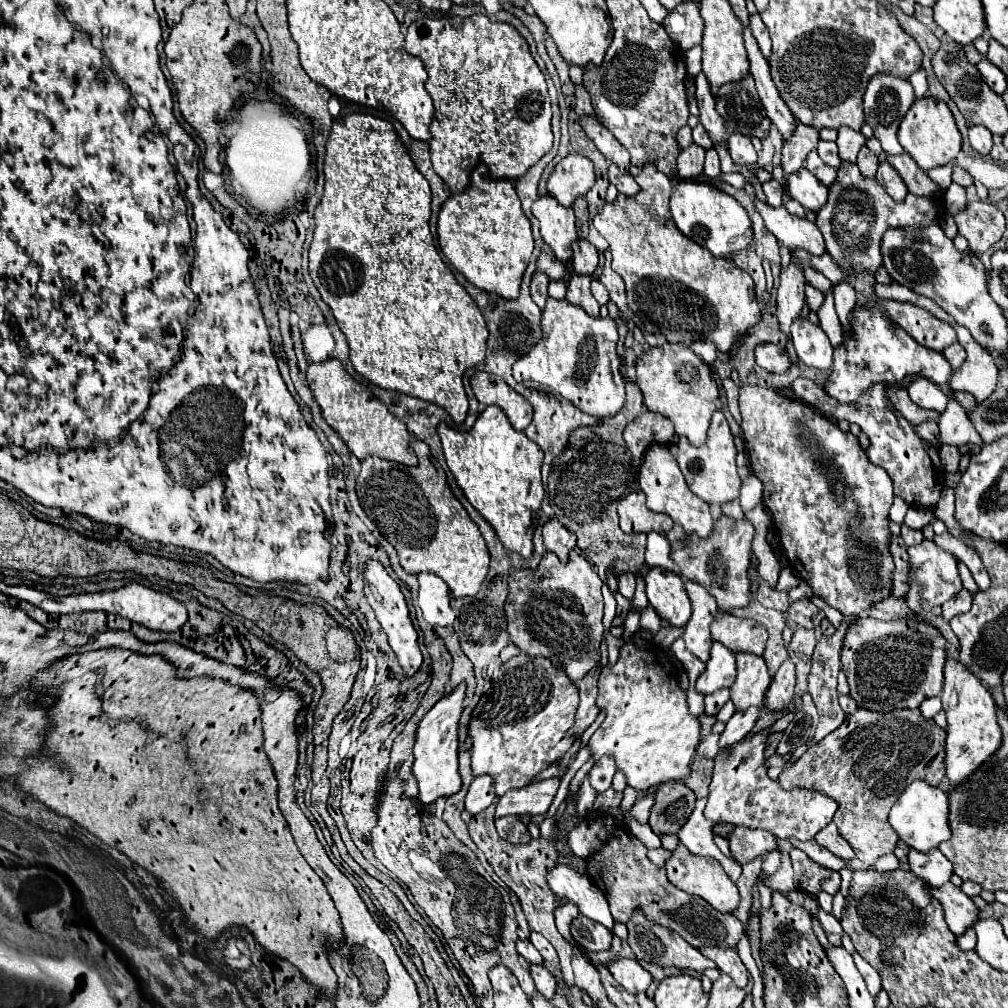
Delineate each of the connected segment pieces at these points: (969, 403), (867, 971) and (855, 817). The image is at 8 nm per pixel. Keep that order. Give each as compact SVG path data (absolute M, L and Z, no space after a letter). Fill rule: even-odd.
M952 391L948 397L954 399L954 401L958 401L960 407L962 407L966 413L968 413L970 409L974 409L974 405L978 405L976 399L974 399L970 393L964 393L964 391Z
M854 953L852 955L854 957L854 963L856 963L856 967L858 967L858 971L862 973L862 977L864 977L864 981L866 981L866 985L868 985L868 991L870 991L870 995L875 997L878 994L878 991L882 989L882 979L880 979L880 975L878 975L878 971L872 967L872 965L868 965L858 953Z
M858 707L856 713L846 715L846 721L842 727L832 731L822 741L814 743L790 769L784 769L778 777L778 783L782 789L814 789L818 793L824 793L832 797L838 803L838 811L834 815L834 823L840 831L840 835L848 841L848 845L854 849L856 857L872 867L880 855L894 853L898 835L888 823L888 813L902 793L906 785L910 785L914 779L922 779L932 787L938 787L944 779L944 743L946 743L946 731L940 729L934 719L924 719L920 709L894 709L888 713L876 713L870 709Z

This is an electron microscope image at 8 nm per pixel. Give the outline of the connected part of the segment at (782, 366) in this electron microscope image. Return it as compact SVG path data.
M774 343L758 345L754 351L754 357L756 357L756 363L770 373L786 373L790 369L790 361L788 361L786 351Z

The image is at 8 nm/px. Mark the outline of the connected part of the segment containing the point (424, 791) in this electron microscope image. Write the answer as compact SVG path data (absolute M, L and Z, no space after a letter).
M458 685L450 695L442 697L442 701L438 701L418 725L412 773L420 787L418 799L424 805L434 803L438 797L450 797L462 787L462 779L458 775L458 721L464 709L464 693L466 685Z

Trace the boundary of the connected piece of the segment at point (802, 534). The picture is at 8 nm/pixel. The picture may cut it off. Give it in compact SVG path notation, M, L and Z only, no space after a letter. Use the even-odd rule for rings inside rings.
M744 385L740 389L740 397L738 397L738 403L740 403L740 413L742 413L742 435L744 435L744 441L746 441L746 451L748 451L748 459L750 459L750 467L752 467L752 473L762 481L764 485L764 493L762 493L762 503L764 507L772 513L772 521L780 533L780 543L786 551L788 557L796 559L792 563L794 571L798 573L798 577L802 581L806 581L814 595L820 597L824 603L828 603L830 607L838 609L842 615L850 617L850 615L858 615L862 611L868 611L872 609L874 603L882 601L884 597L890 597L892 593L892 575L894 575L894 561L892 561L892 555L890 555L890 529L888 529L888 509L892 505L892 481L890 477L884 473L882 467L876 467L868 461L864 449L860 447L858 439L852 435L852 433L844 433L840 431L840 427L836 425L836 421L832 421L830 417L818 413L812 405L806 405L804 401L800 399L794 399L794 397L788 397L788 395L782 395L778 389L774 387L754 387L754 385ZM824 465L838 465L838 475L836 475L836 481L834 481L834 473L830 467L824 467Z

